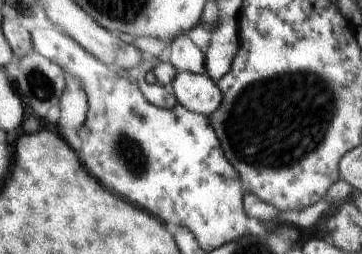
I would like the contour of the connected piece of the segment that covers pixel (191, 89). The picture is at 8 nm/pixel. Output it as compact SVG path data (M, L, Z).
M177 72L170 88L179 104L207 117L222 100L220 87L204 74Z

